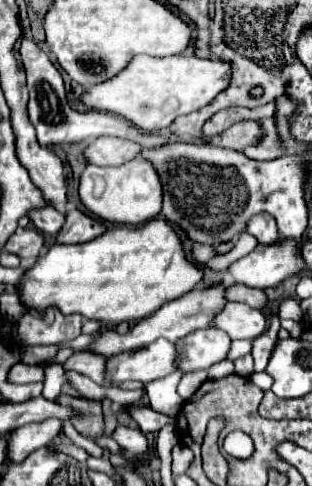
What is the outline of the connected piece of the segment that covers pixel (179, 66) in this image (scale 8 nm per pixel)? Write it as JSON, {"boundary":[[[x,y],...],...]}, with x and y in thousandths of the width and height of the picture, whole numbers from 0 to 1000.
{"boundary":[[[615,109],[538,117],[436,113],[391,150],[276,183],[256,208],[288,224],[397,241],[462,274],[494,274],[538,261],[564,241],[667,216],[712,183],[731,179],[731,167],[737,134],[718,126],[635,121]]]}

